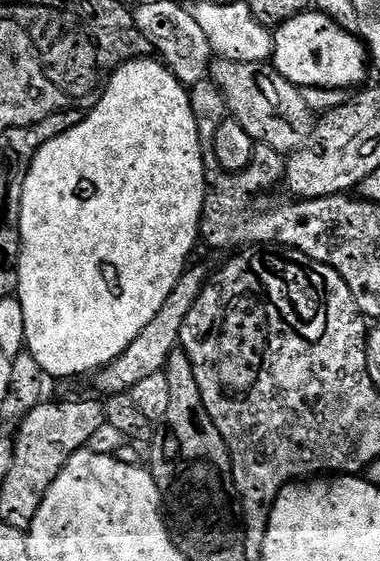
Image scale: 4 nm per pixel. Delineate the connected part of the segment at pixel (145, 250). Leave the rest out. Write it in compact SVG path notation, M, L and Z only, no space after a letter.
M137 59L120 66L108 81L102 99L70 131L50 139L46 147L38 151L22 191L20 208L20 284L18 296L22 303L22 315L26 315L26 349L38 359L49 378L76 377L79 373L95 374L97 369L110 364L138 335L142 327L162 311L162 303L170 299L174 283L189 268L192 251L200 241L200 216L204 206L204 196L208 190L208 180L204 174L204 152L198 139L198 123L194 123L192 98L189 90L159 60Z

